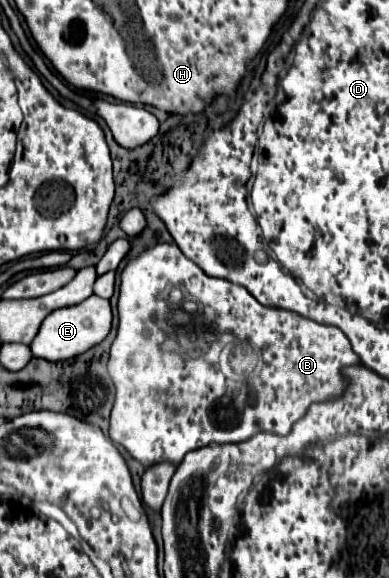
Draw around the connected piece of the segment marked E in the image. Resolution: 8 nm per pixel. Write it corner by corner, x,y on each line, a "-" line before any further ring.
92,295
88,299
84,299
78,305
72,307
62,307
58,311
52,311
38,335
34,337
34,341
30,343
30,349
34,353
34,357
46,359
46,361
64,361
64,359
72,359
84,351
88,351
90,347
98,345
100,341
106,339
106,335
112,329
112,309
110,309
110,301
108,299
100,299
98,295

